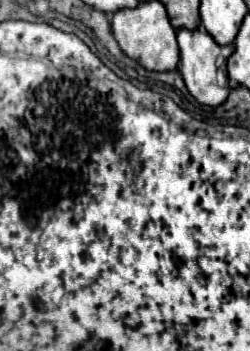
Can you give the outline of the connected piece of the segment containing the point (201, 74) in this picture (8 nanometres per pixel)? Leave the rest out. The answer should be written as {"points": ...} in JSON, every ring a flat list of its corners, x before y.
{"points":[[180,28,178,30,178,48,180,48,180,74,186,82,186,88,190,90,190,94,200,102,200,104,208,104,208,106,218,106,228,98,228,88,220,88,216,84,216,73,222,67,227,59,221,55,222,46,214,42,214,38,196,28,196,30,186,30]]}

